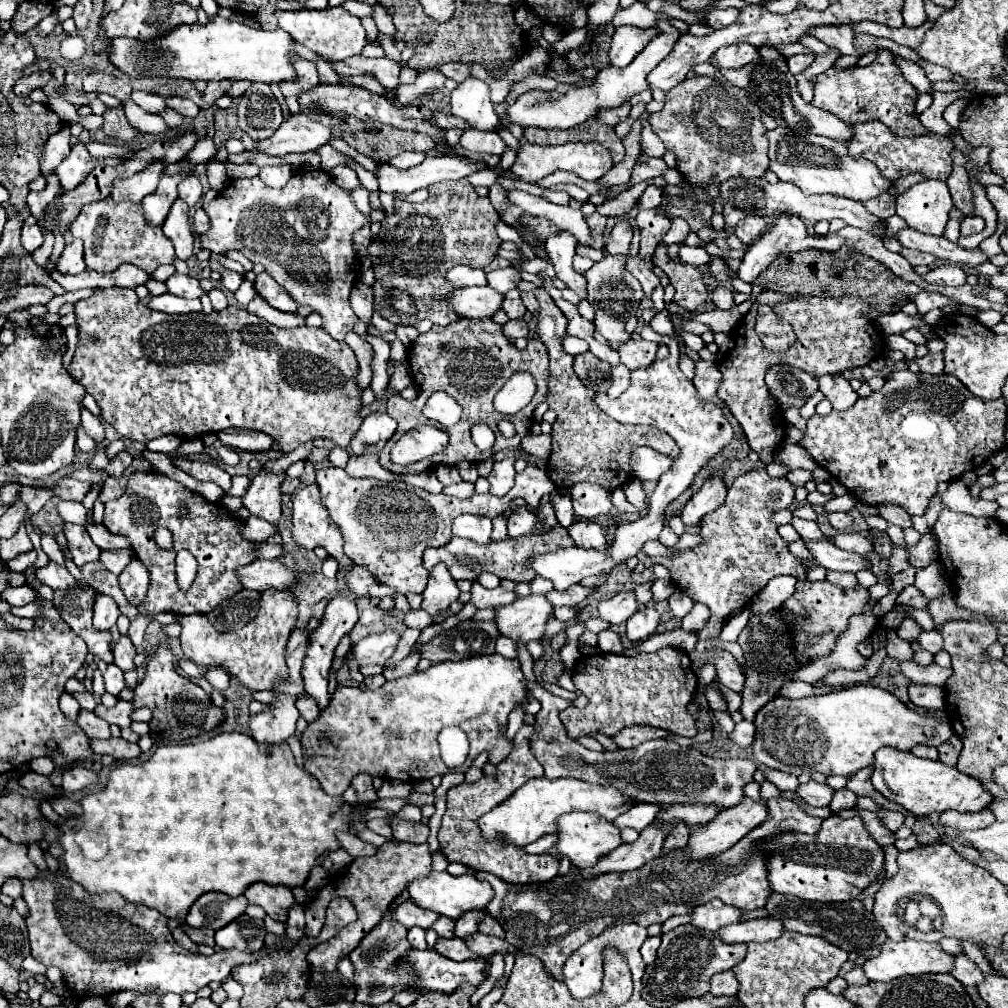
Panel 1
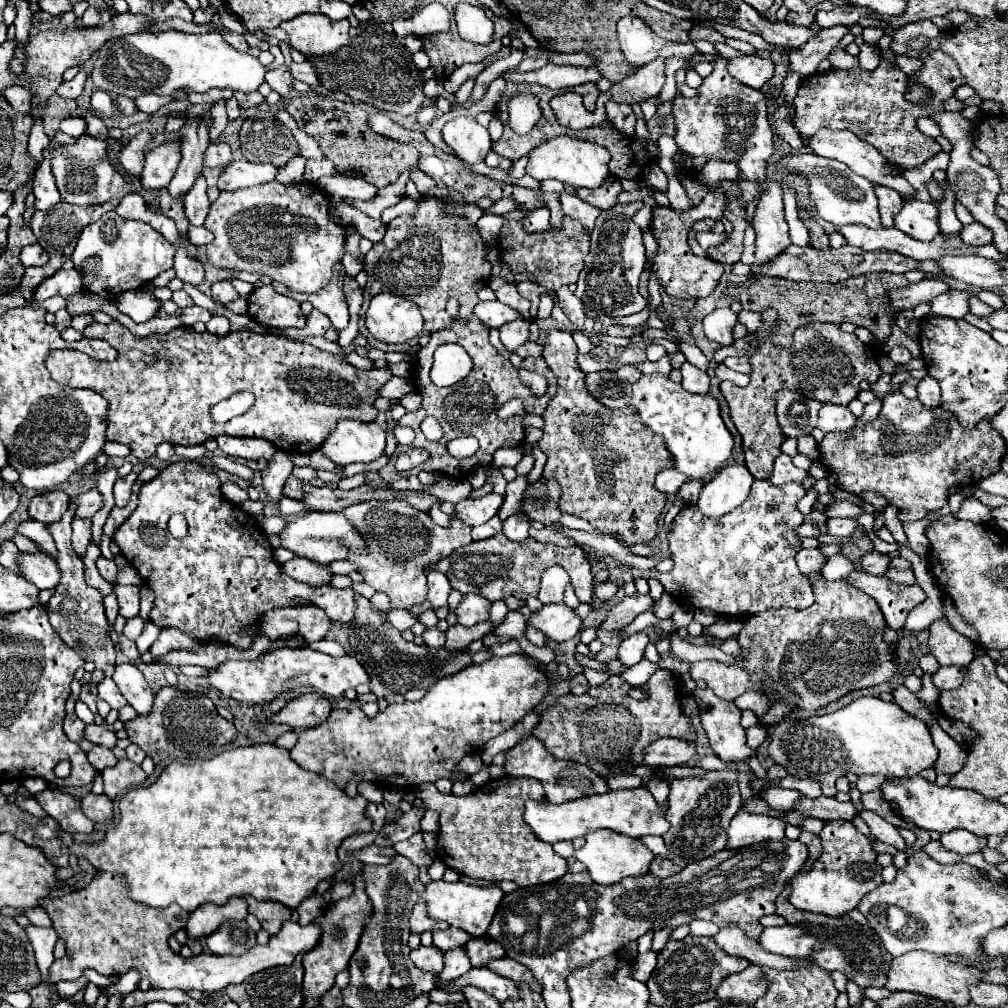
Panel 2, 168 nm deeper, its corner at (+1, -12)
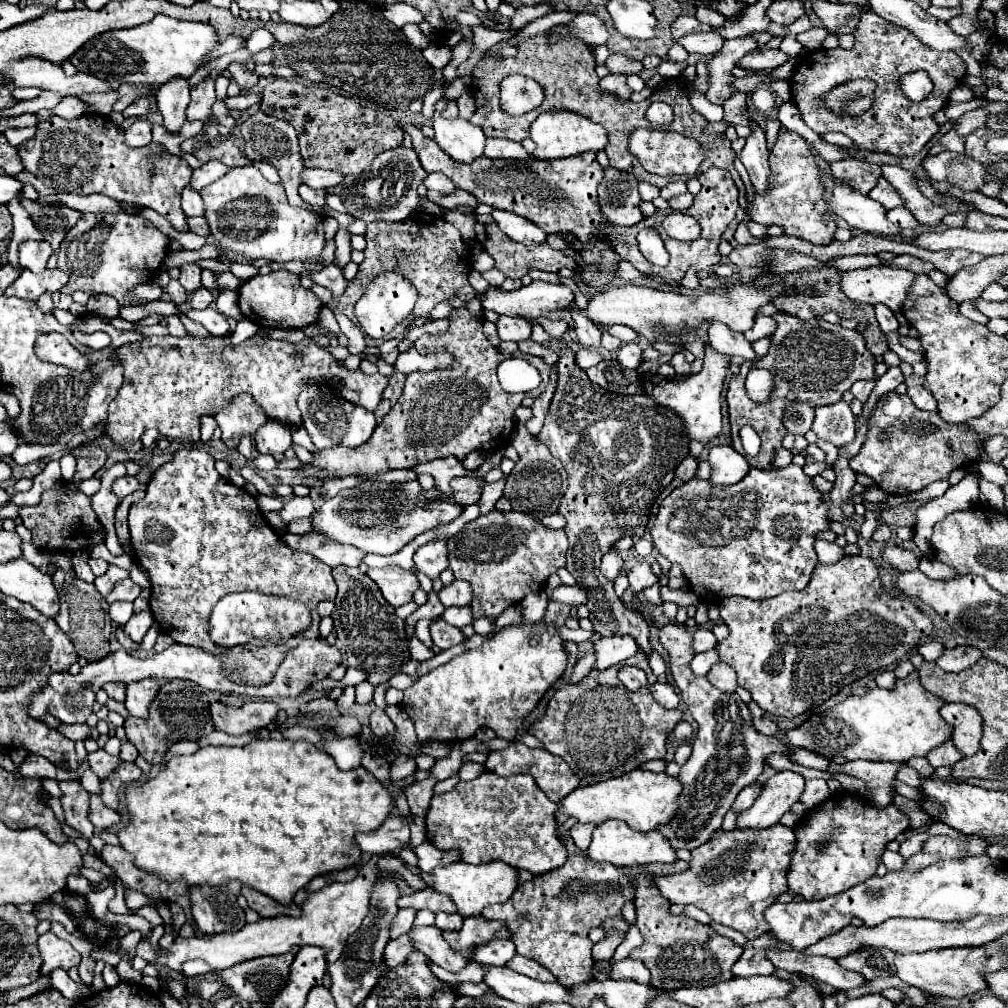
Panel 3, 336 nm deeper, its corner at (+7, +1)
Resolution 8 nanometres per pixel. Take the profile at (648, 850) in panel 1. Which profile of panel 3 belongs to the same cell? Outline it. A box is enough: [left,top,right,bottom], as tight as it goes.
[656,624,786,850]

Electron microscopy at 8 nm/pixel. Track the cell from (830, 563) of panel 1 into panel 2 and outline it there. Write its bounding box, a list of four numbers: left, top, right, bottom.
[846,571,926,629]

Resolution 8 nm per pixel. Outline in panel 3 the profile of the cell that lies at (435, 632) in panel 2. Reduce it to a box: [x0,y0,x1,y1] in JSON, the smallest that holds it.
[430,618,464,650]

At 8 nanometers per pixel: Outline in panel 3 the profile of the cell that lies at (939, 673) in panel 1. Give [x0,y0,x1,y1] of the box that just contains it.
[936,646,982,672]

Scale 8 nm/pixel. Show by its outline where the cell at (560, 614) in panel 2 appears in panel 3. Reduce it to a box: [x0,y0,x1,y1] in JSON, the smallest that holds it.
[552,586,586,606]

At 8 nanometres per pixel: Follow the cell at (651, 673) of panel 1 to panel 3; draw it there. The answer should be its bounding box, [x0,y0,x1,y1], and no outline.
[528,652,684,784]

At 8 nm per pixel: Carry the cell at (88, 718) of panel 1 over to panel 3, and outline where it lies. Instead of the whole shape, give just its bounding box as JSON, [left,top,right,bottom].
[88,748,120,778]

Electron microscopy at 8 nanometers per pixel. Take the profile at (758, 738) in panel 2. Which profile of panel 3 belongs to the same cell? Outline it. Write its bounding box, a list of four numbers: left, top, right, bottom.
[754,718,778,734]

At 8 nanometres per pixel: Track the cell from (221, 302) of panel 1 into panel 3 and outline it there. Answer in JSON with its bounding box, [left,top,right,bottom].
[186,308,228,334]

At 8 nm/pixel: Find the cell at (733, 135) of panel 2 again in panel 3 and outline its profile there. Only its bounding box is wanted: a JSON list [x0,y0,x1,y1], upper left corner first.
[706,38,758,104]

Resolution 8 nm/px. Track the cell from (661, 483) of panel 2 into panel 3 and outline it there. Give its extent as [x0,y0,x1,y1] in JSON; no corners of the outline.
[674,456,698,482]

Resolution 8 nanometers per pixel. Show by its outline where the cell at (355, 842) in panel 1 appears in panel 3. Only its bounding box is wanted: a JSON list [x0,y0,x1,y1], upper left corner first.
[356,814,410,856]

